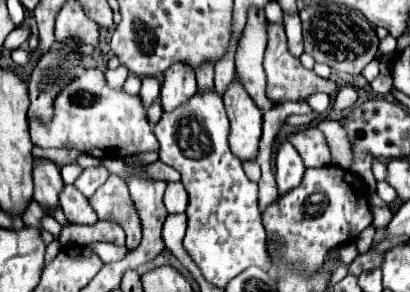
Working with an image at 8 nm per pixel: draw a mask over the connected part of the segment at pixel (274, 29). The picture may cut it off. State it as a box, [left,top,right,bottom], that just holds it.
[265,22,337,104]

